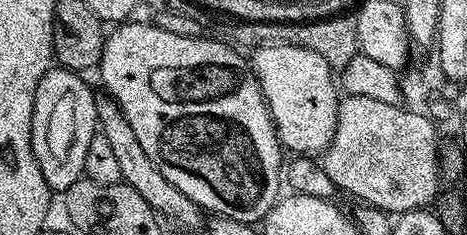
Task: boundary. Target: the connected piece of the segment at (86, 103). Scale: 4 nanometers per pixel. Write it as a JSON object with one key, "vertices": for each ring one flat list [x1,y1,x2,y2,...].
{"vertices":[[53,66,38,82,38,90,34,98,34,114,32,115,32,149,38,162,38,170,42,170,42,178,46,178,48,187,53,193,62,194,74,182,84,176,86,152,90,147,90,138,98,134,96,123,97,93,92,93,85,77,69,68]]}

